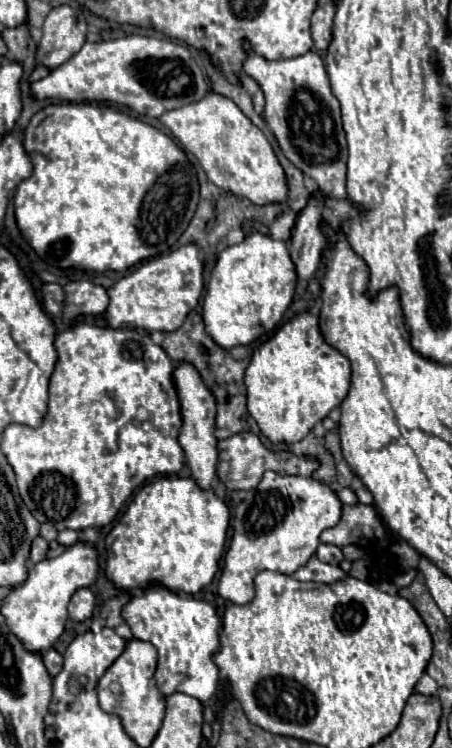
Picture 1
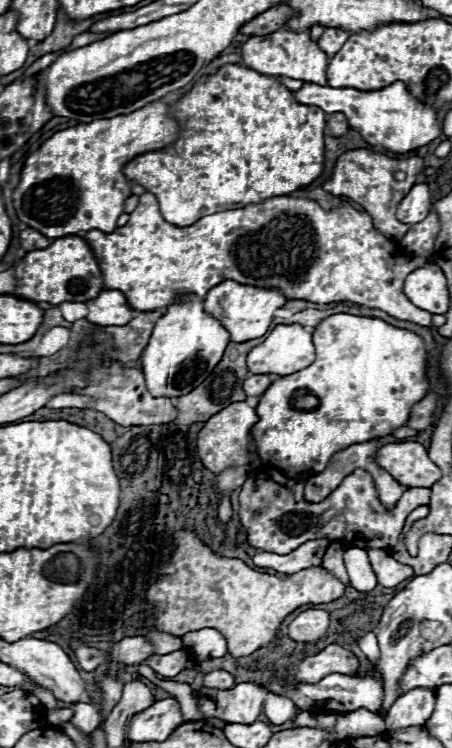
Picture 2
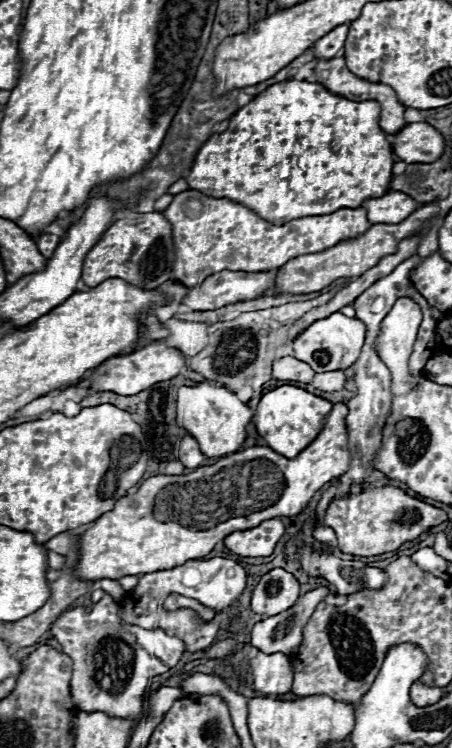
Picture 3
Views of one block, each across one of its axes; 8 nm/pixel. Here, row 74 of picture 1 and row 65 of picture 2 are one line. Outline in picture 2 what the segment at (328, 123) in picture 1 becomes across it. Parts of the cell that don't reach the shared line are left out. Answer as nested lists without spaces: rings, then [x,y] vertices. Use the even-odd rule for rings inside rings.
[[[276,30],[266,36],[252,36],[242,46],[242,60],[248,68],[266,74],[266,76],[288,76],[302,82],[326,84],[326,68],[328,68],[328,54],[318,50],[318,42],[310,38],[310,30],[294,32],[294,30]]]

